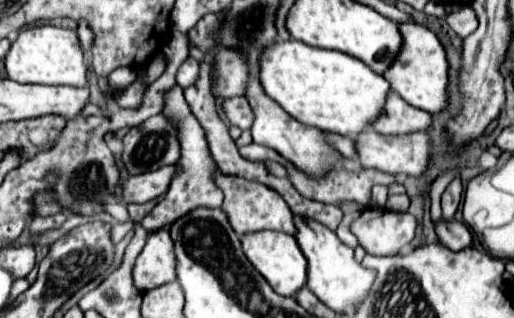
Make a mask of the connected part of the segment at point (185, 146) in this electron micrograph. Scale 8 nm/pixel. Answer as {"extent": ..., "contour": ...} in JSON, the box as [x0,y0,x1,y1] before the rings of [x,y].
{"extent":[141,86,223,232],"contour":[[[175,86],[171,92],[165,94],[167,106],[163,110],[163,114],[167,114],[167,118],[177,122],[179,128],[179,142],[181,142],[181,160],[177,162],[179,172],[171,182],[169,192],[165,194],[165,198],[151,210],[149,216],[145,216],[141,220],[141,226],[147,232],[155,232],[161,230],[169,224],[173,224],[175,220],[179,220],[181,216],[193,212],[195,208],[219,208],[223,202],[223,192],[219,192],[219,188],[215,188],[213,182],[213,172],[217,170],[211,156],[209,156],[209,148],[207,148],[207,140],[205,140],[205,132],[201,128],[201,124],[195,120],[195,116],[191,116],[191,110],[187,108],[187,102],[183,98],[183,90],[179,86]]]}

